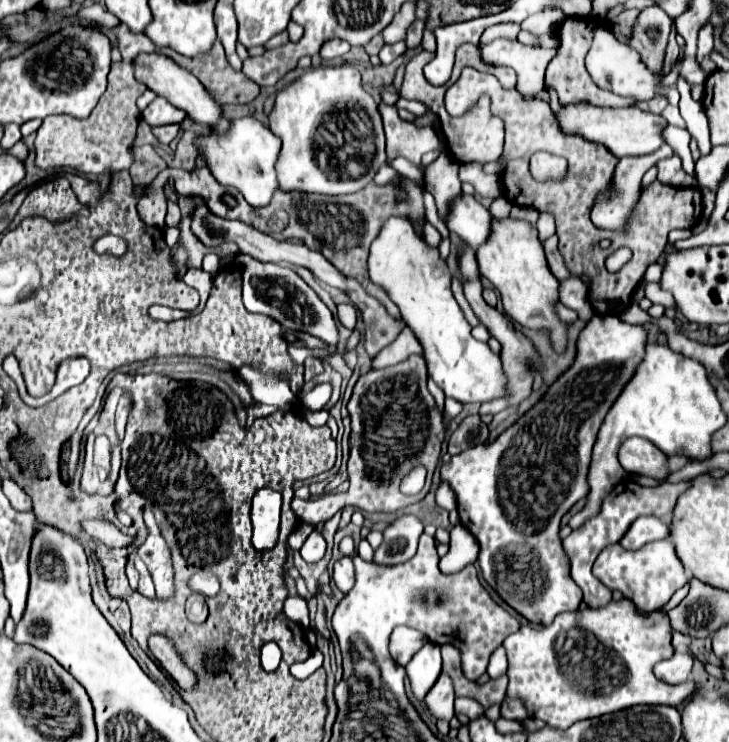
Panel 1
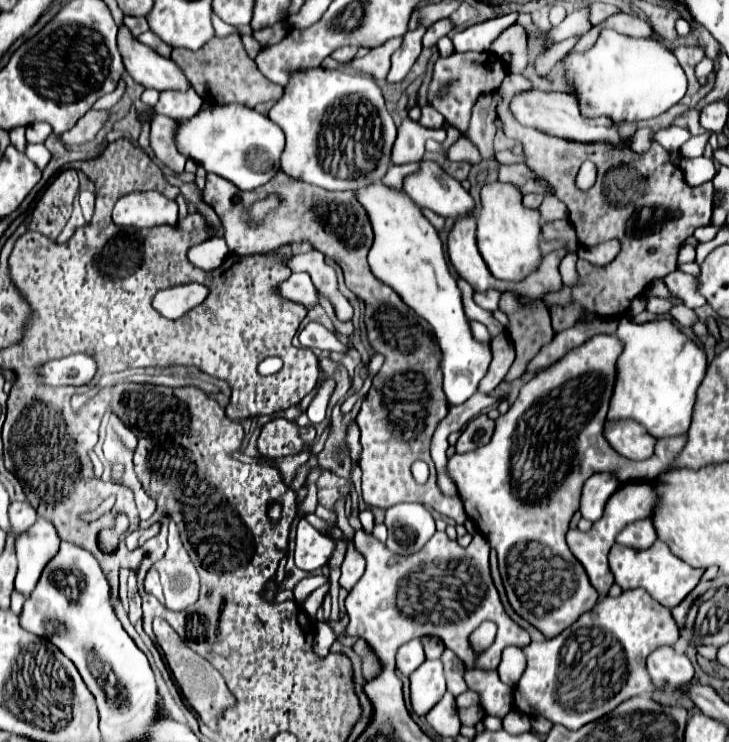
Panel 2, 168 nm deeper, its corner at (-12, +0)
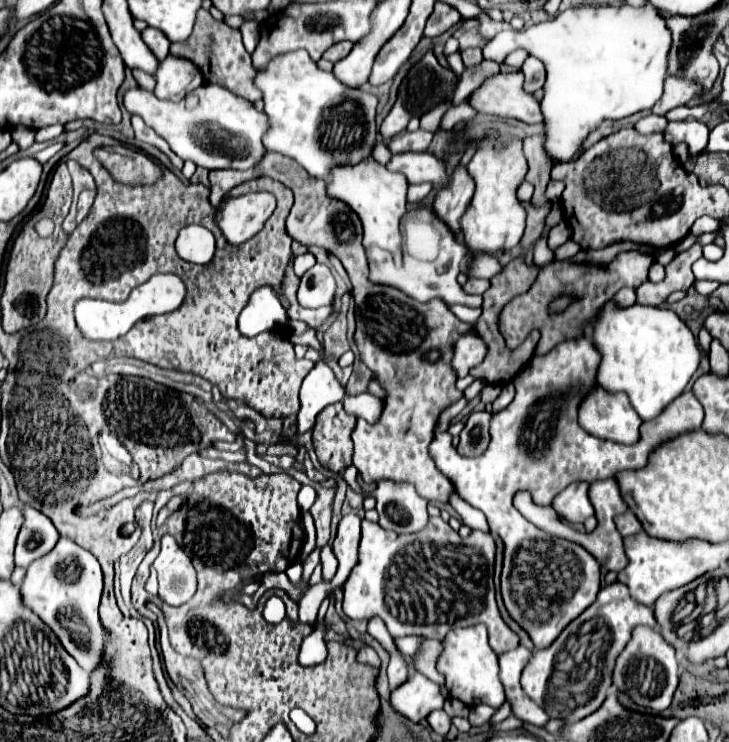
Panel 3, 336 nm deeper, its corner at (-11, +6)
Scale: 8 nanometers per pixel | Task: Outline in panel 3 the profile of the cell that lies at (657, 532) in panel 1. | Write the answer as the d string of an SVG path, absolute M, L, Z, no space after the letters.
M625 511L625 513L617 515L617 517L615 517L615 525L617 525L617 529L619 529L619 533L621 533L623 537L635 535L635 533L639 533L639 531L643 529L641 523L639 523L639 519L637 519L631 511Z

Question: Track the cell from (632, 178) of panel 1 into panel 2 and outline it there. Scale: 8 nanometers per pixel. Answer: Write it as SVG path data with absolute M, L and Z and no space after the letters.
M708 133L700 135L700 137L692 137L686 145L682 145L680 149L680 155L686 157L686 159L692 159L692 157L700 157L704 153L704 145L708 141Z

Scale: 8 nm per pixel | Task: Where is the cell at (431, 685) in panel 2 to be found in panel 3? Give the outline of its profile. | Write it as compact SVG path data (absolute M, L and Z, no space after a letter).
M413 671L413 675L391 693L391 709L411 723L419 723L431 711L443 709L443 701L439 685L417 671Z

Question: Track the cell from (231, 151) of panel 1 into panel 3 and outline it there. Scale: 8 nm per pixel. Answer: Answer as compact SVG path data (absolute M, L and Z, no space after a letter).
M205 83L177 103L169 99L157 99L153 91L133 87L125 91L123 105L131 115L141 115L145 123L169 143L173 153L177 153L183 161L193 161L197 167L205 167L209 171L243 171L255 167L265 155L261 137L263 131L267 131L267 115L259 113L251 101L233 95L225 87Z

